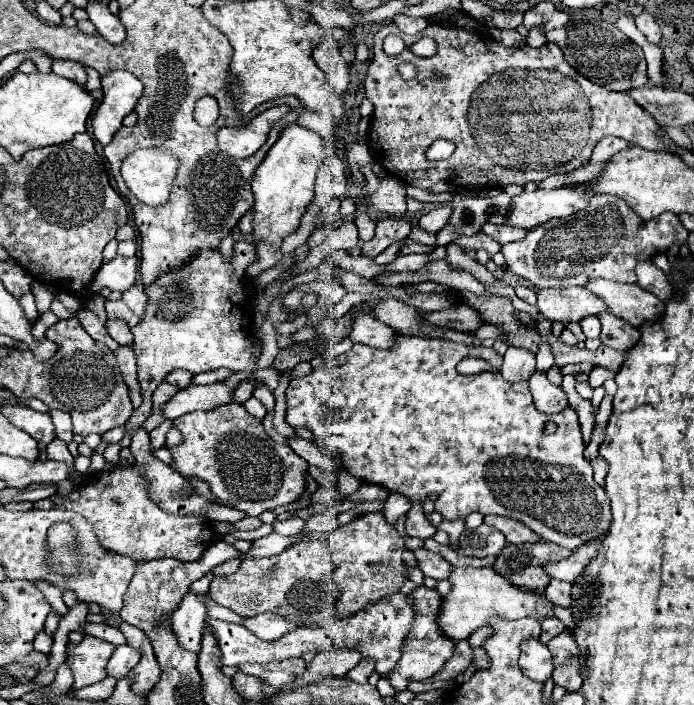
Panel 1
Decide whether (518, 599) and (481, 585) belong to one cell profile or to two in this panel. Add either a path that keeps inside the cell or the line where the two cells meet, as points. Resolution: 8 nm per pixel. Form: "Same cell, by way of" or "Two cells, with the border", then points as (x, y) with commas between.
Same cell, by way of (498, 596)

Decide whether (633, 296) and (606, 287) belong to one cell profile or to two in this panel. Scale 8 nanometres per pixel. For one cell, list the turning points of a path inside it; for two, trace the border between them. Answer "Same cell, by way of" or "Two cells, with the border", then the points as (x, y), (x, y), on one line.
Same cell, by way of (620, 297)

